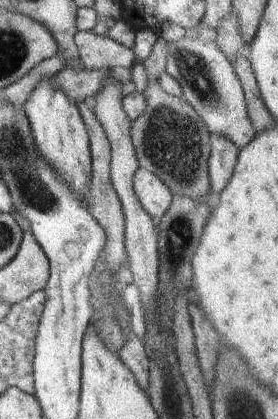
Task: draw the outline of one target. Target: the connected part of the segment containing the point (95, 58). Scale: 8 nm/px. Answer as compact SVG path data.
M91 31L75 34L81 66L91 71L113 70L115 67L133 68L137 60L133 50L113 41L109 36L96 35Z

